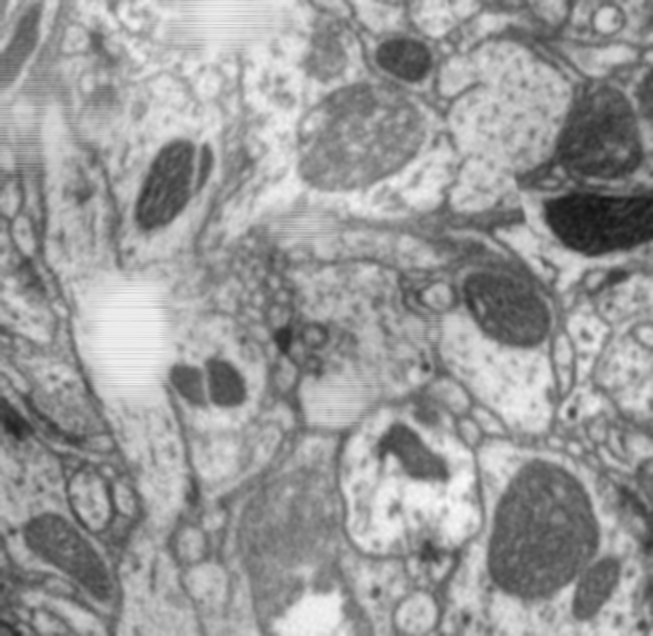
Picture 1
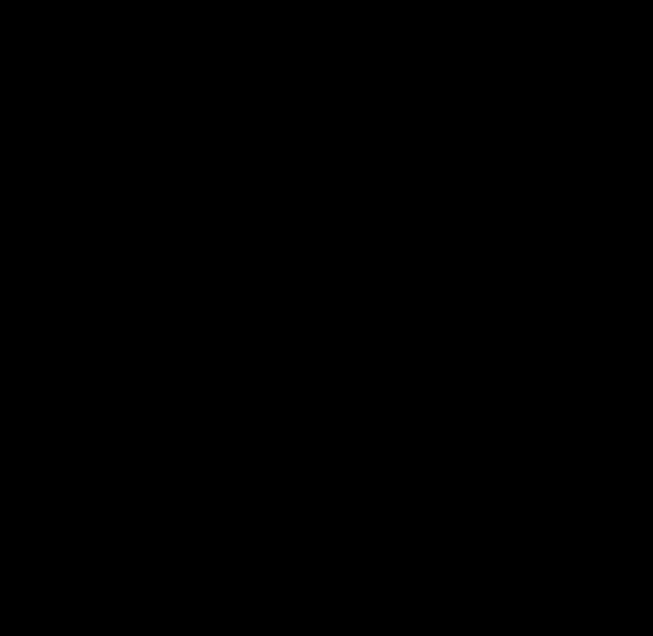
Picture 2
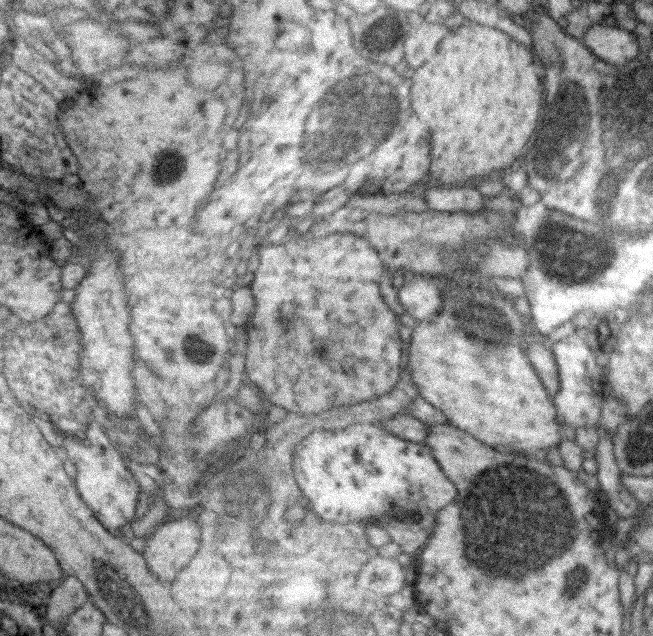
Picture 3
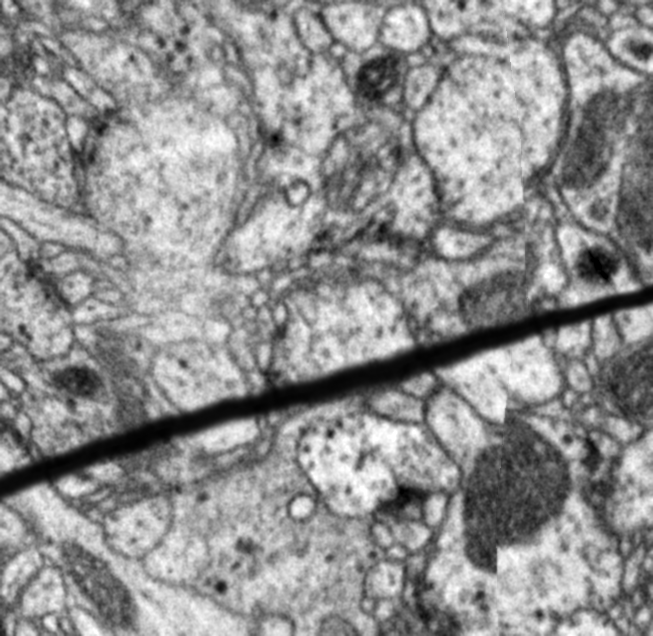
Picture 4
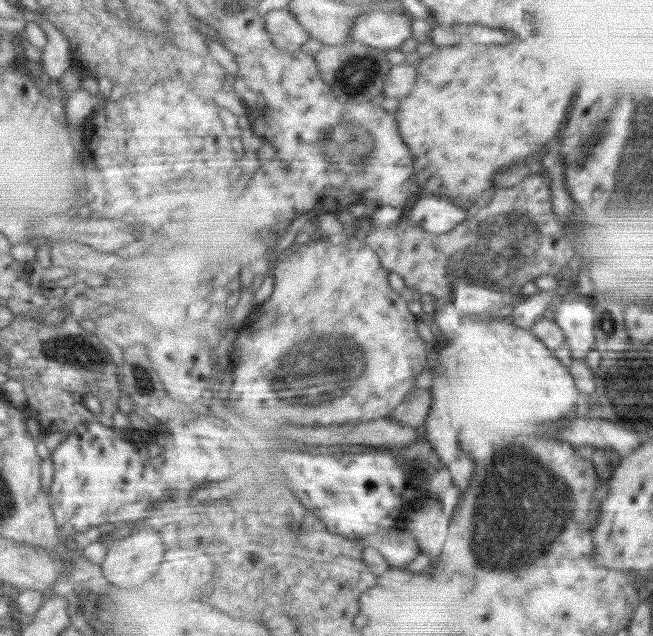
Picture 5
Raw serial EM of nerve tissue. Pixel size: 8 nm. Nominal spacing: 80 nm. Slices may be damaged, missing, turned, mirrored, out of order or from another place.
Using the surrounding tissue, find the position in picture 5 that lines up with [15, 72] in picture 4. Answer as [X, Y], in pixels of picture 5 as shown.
[19, 53]

